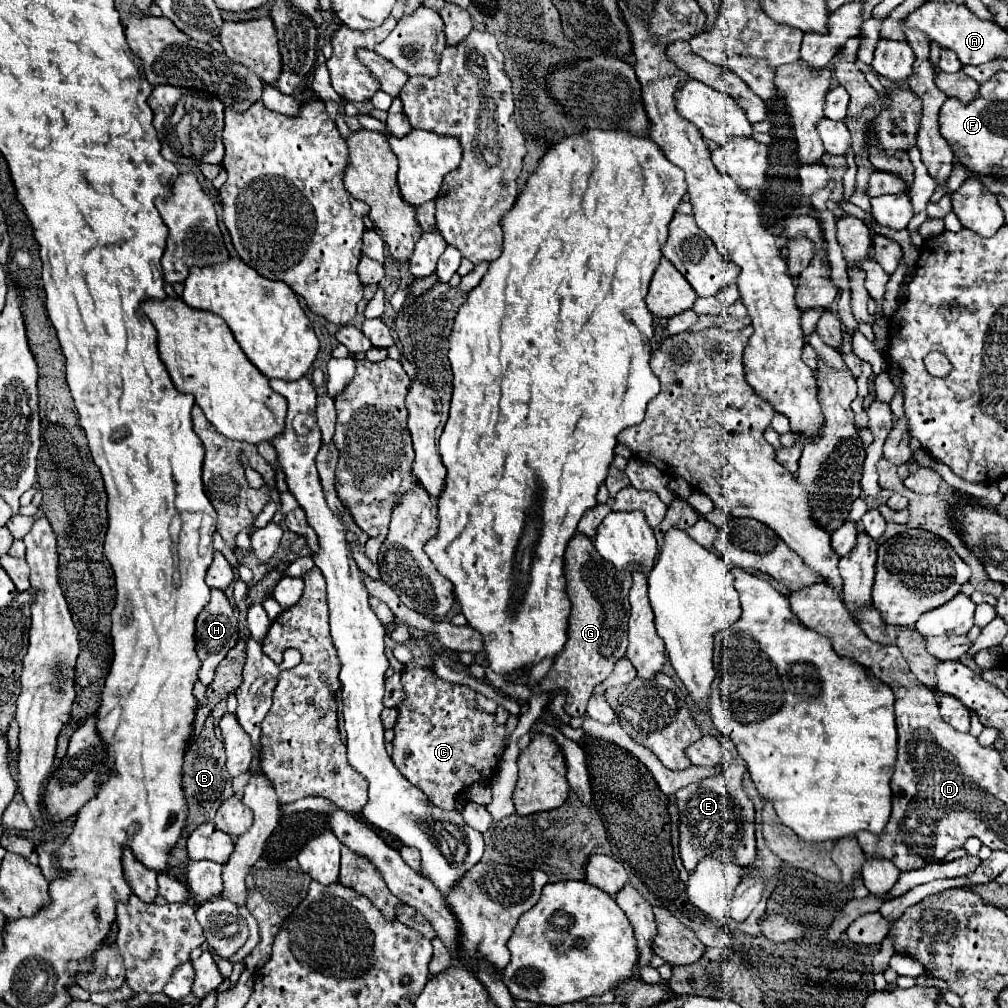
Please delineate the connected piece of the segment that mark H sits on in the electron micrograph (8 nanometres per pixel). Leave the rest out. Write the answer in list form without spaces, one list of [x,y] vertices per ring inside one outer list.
[[[212,589],[210,603],[196,619],[196,653],[202,661],[198,679],[210,685],[218,663],[238,641],[238,619],[230,607],[226,595],[220,589]]]

